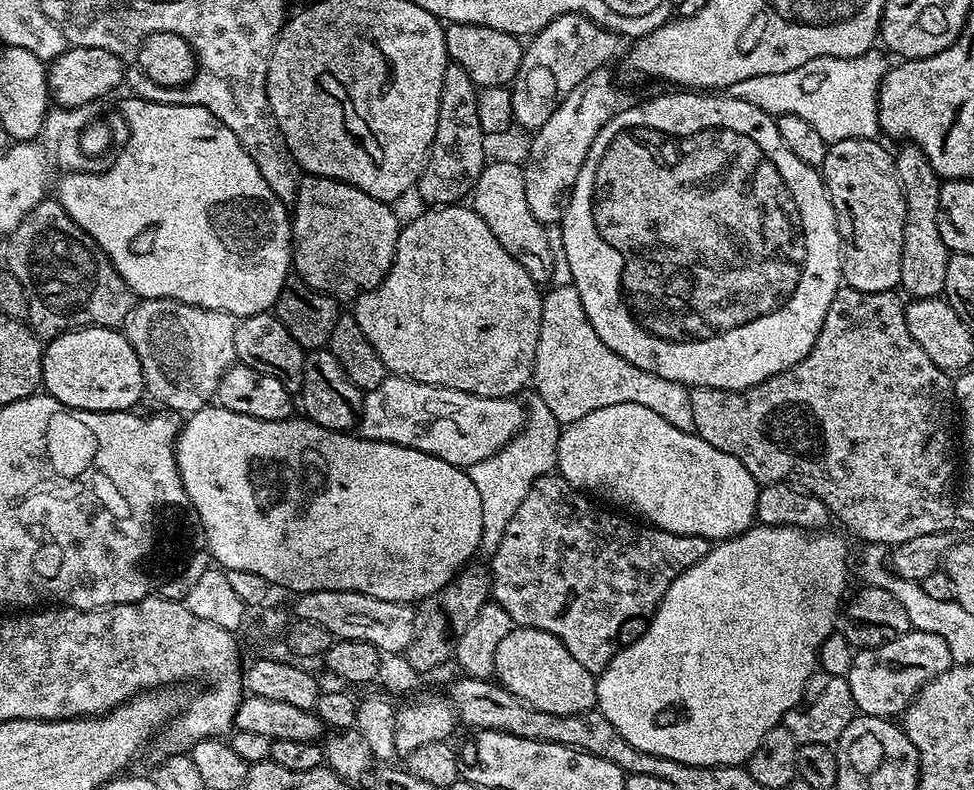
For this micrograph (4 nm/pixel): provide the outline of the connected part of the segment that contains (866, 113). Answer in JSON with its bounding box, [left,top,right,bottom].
[730,46,889,142]

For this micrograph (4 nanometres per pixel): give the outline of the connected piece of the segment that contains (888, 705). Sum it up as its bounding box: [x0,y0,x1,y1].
[846,630,953,718]

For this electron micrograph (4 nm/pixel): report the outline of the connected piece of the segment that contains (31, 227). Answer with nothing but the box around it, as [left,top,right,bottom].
[4,198,134,338]

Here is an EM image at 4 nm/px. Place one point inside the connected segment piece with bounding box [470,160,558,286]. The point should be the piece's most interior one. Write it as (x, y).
(499, 197)

